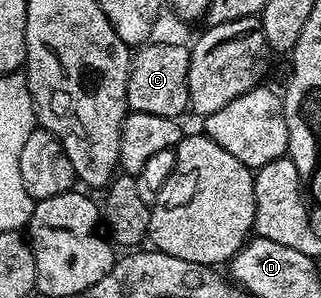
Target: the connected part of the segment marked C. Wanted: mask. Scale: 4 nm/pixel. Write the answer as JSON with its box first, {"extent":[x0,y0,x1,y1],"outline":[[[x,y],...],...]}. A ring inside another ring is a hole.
{"extent":[127,41,189,119],"outline":[[[149,41],[132,56],[127,81],[129,111],[155,113],[155,117],[177,119],[189,106],[189,52],[185,45]]]}

